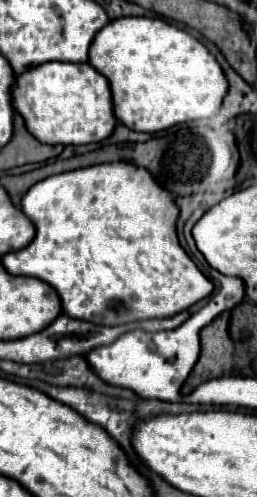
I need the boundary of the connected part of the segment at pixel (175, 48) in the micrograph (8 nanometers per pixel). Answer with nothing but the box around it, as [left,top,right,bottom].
[88,17,228,133]

